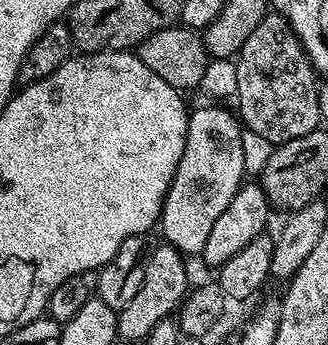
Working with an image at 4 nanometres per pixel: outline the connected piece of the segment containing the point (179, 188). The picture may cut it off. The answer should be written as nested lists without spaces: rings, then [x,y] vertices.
[[[206,103],[203,109],[198,109],[189,114],[190,122],[186,132],[184,143],[184,155],[174,172],[174,178],[166,198],[162,204],[162,216],[160,218],[160,230],[164,236],[165,244],[173,249],[179,249],[183,255],[201,254],[204,242],[208,239],[208,231],[212,231],[216,219],[224,212],[224,207],[232,203],[232,195],[244,183],[247,176],[245,169],[244,147],[242,146],[243,126],[239,118],[233,112],[225,109],[222,103]]]

